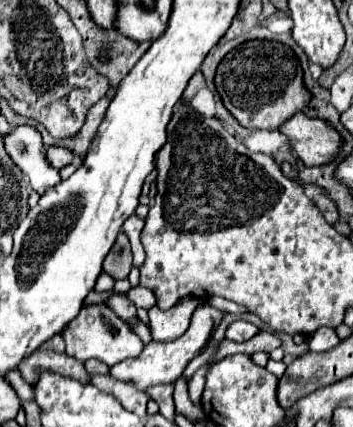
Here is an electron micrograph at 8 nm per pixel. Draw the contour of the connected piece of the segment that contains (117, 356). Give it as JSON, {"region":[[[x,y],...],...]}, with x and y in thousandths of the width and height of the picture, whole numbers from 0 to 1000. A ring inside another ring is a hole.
{"region":[[[275,710],[275,714],[235,714],[224,738],[173,775],[173,789],[190,808],[190,831],[241,845],[252,836],[269,836],[309,859],[326,850],[343,850],[360,836],[394,831],[405,817],[405,799],[388,789],[388,780],[337,742],[303,710]]]}

